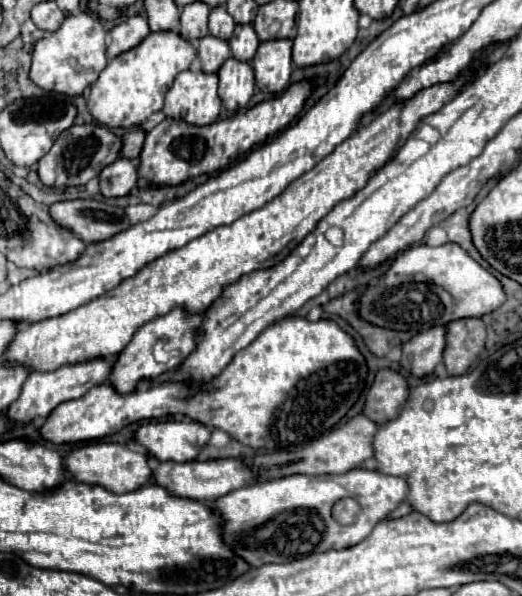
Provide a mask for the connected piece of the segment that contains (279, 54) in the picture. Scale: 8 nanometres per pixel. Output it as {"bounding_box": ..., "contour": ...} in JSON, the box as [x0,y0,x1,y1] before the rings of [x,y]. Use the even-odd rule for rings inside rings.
{"bounding_box":[252,39,292,93],"contour":[[[276,39],[260,43],[256,57],[252,59],[256,85],[264,93],[282,93],[290,83],[292,73],[292,41]]]}

